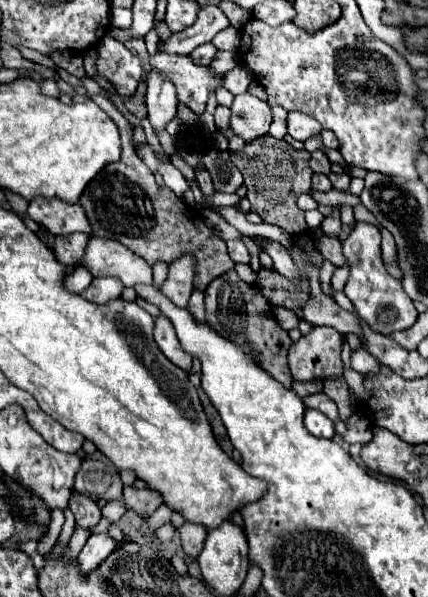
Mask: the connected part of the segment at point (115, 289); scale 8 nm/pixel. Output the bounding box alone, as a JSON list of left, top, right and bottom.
[83,278,123,304]

